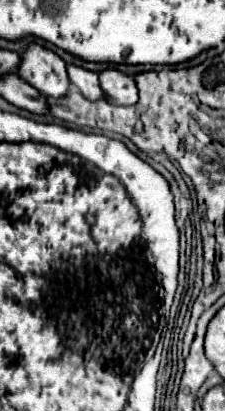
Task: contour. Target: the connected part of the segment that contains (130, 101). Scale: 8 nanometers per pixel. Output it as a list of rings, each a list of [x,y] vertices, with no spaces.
[[[107,69],[99,75],[101,89],[105,91],[105,97],[111,105],[135,105],[139,101],[137,85],[133,77],[127,77],[115,69]]]

